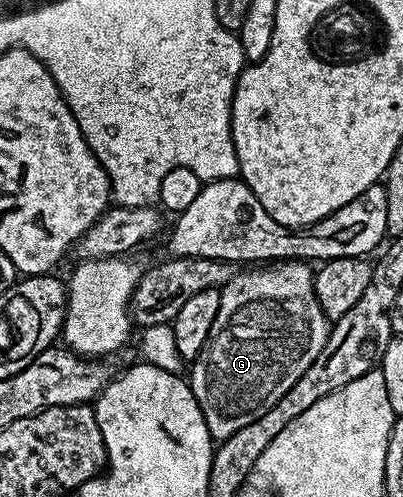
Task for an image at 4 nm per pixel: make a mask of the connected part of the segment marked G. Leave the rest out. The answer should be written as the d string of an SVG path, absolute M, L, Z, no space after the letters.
M303 260L285 261L271 267L248 267L238 271L220 289L218 315L214 315L214 327L210 327L210 335L206 335L206 343L202 351L191 362L192 377L190 384L192 394L206 419L206 427L210 431L213 442L225 441L234 431L246 427L246 423L254 423L302 375L306 375L306 367L318 359L322 347L328 342L330 322L328 316L316 298L316 282L314 269Z

